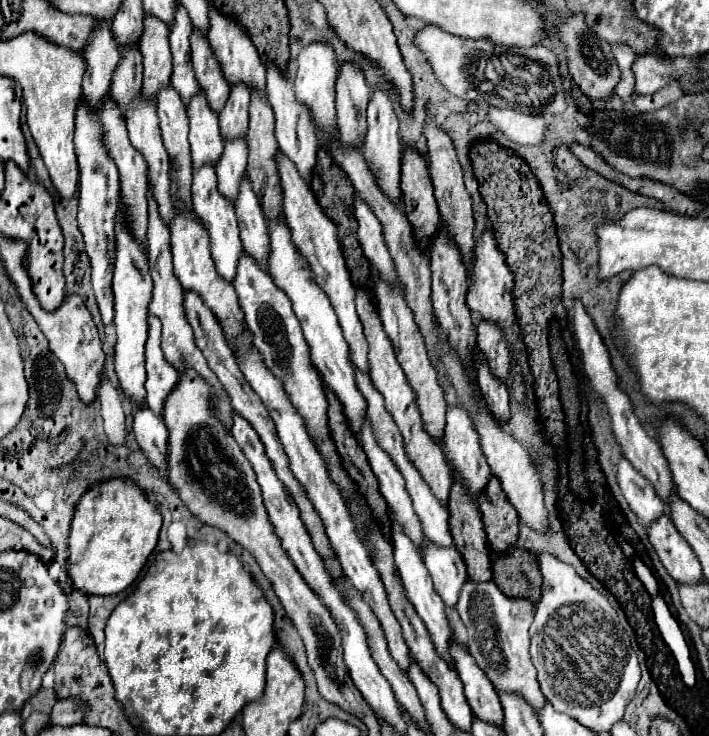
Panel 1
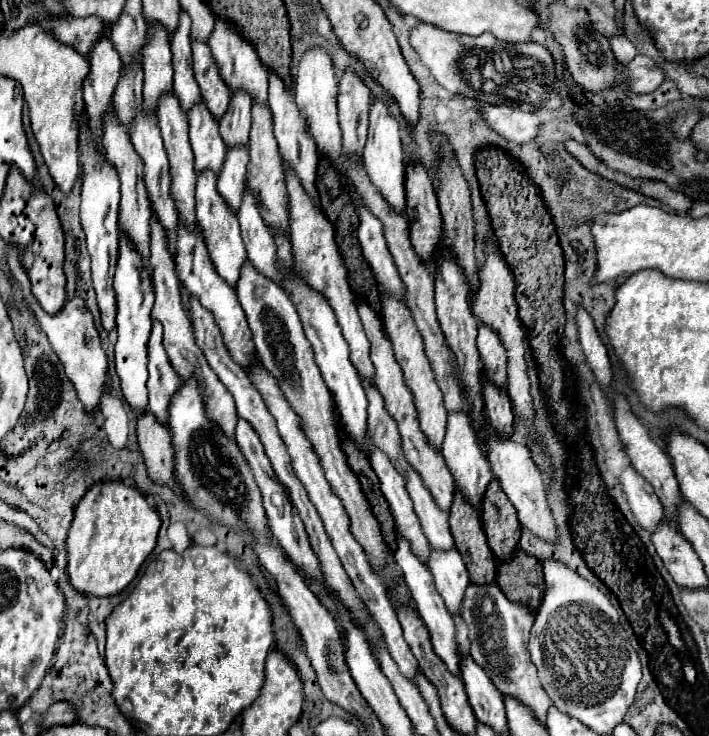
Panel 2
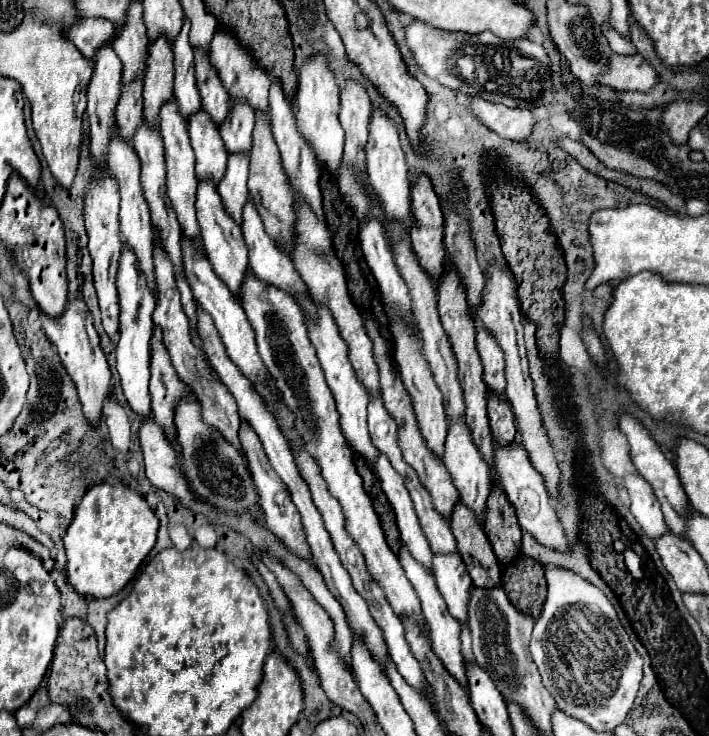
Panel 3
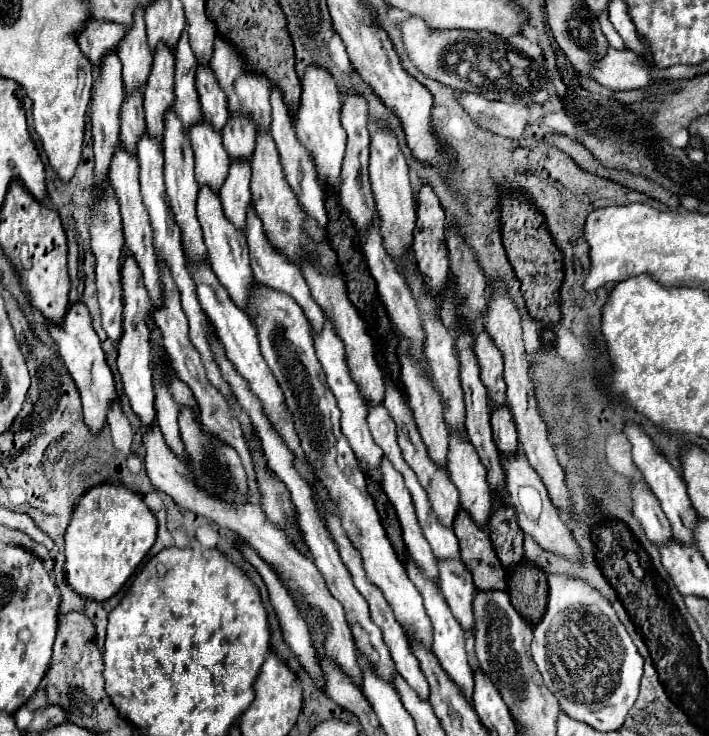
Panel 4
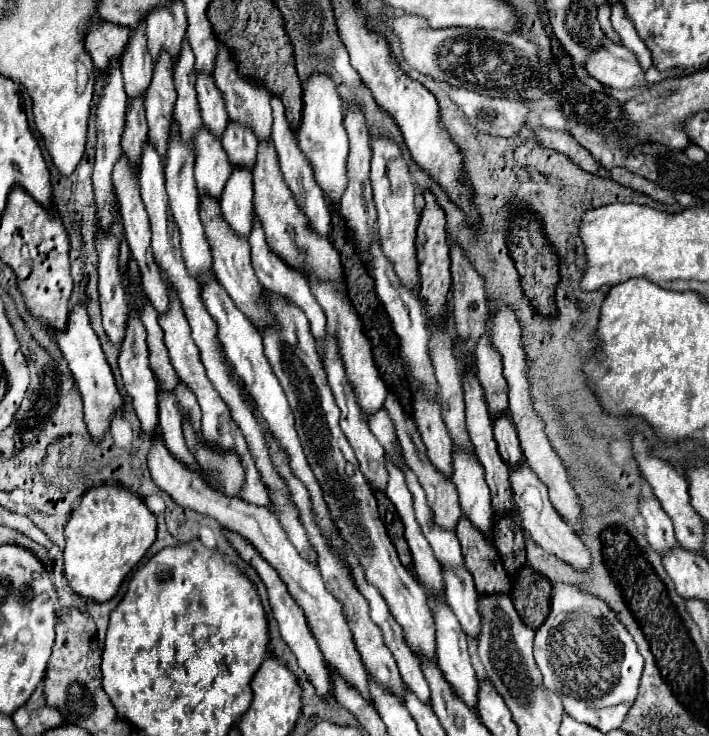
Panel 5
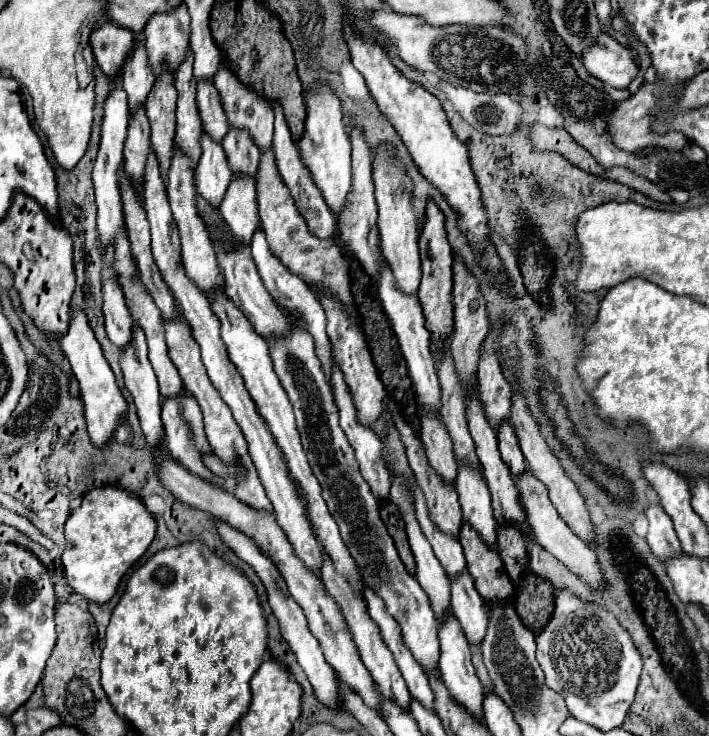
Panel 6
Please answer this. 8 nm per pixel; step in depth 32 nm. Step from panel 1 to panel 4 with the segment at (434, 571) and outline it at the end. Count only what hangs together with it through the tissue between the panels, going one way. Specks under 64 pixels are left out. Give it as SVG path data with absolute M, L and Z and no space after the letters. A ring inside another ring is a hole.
M436 558L438 566L438 588L442 596L446 598L452 614L464 630L472 630L474 618L472 618L472 594L474 594L474 582L470 572L460 560L440 560Z

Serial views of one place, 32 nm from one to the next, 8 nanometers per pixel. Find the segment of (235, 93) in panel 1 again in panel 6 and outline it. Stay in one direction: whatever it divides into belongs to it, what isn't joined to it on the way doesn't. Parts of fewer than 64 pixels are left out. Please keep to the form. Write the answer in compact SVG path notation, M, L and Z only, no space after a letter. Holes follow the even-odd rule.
M228 128L222 140L222 148L226 152L228 164L234 174L244 172L244 174L250 174L252 178L256 176L260 150L256 148L256 144L252 144L252 136L248 136L246 132L240 132L240 128Z

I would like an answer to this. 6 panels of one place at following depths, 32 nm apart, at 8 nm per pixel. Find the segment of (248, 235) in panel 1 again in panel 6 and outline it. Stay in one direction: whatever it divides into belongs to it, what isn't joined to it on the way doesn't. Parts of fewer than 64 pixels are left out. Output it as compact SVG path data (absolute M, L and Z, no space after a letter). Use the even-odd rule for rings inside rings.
M258 228L258 230L254 232L254 236L252 236L252 240L250 240L250 246L252 246L252 260L254 260L254 264L256 264L258 272L260 272L260 278L264 280L264 286L266 286L268 292L272 294L272 298L274 298L280 306L284 306L284 308L288 308L288 310L292 310L292 312L296 312L296 314L300 314L300 316L306 318L308 332L314 336L314 342L316 342L316 354L318 354L318 358L320 358L320 362L322 362L322 370L324 370L324 374L326 374L326 380L330 382L330 364L332 364L332 358L330 358L330 340L328 340L328 334L326 334L326 314L324 314L324 310L322 310L318 298L314 296L314 292L310 290L310 286L304 284L304 280L300 280L300 276L292 274L292 272L280 262L280 258L270 252L268 242L266 242L266 238L264 238L264 230Z

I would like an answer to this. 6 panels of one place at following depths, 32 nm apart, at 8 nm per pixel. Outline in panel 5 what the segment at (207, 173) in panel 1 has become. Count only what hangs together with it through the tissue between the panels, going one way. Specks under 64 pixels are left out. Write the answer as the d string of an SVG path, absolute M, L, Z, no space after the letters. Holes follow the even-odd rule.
M200 194L200 220L204 224L204 232L208 236L208 244L212 244L212 262L216 264L216 278L218 282L226 288L228 296L234 300L234 304L258 326L262 328L264 324L270 322L270 314L266 306L262 304L262 284L256 280L252 264L250 264L250 246L248 240L242 236L236 236L232 232L230 224L220 216L220 202L212 196Z

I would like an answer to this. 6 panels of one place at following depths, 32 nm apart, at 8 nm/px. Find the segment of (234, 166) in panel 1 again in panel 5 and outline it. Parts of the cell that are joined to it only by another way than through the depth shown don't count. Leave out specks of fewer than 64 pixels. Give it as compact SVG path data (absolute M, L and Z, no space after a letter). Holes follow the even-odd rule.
M232 168L228 184L220 196L220 208L226 222L240 234L250 234L250 224L254 216L254 202L252 202L252 172L248 168Z

